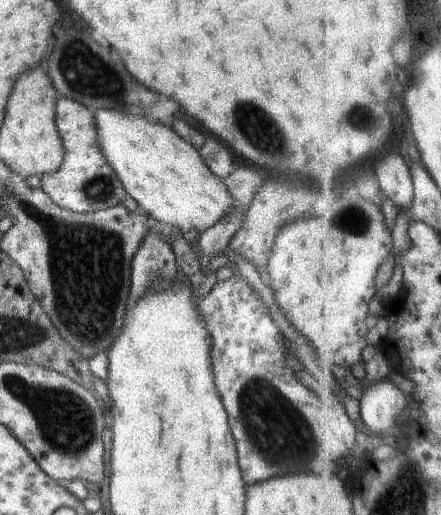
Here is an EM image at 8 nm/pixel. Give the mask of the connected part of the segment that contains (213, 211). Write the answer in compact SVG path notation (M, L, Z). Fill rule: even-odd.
M94 109L93 115L105 160L149 220L169 224L188 235L190 231L201 234L235 208L235 200L222 180L207 168L200 152L172 128L152 118L127 116L126 112Z

